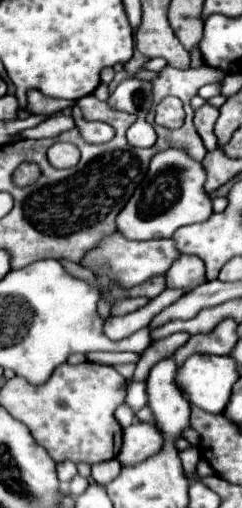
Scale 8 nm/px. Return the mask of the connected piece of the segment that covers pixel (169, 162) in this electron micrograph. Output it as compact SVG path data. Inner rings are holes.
M169 148L153 156L145 180L137 186L125 208L117 216L117 232L127 240L171 238L181 226L207 220L211 216L211 200L203 190L205 170L183 150ZM155 174L155 176L153 176Z

